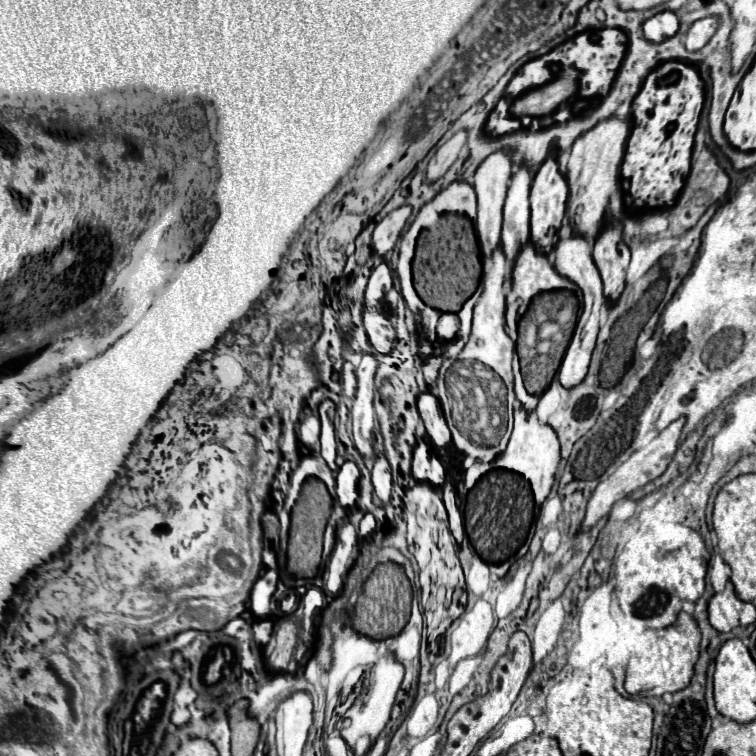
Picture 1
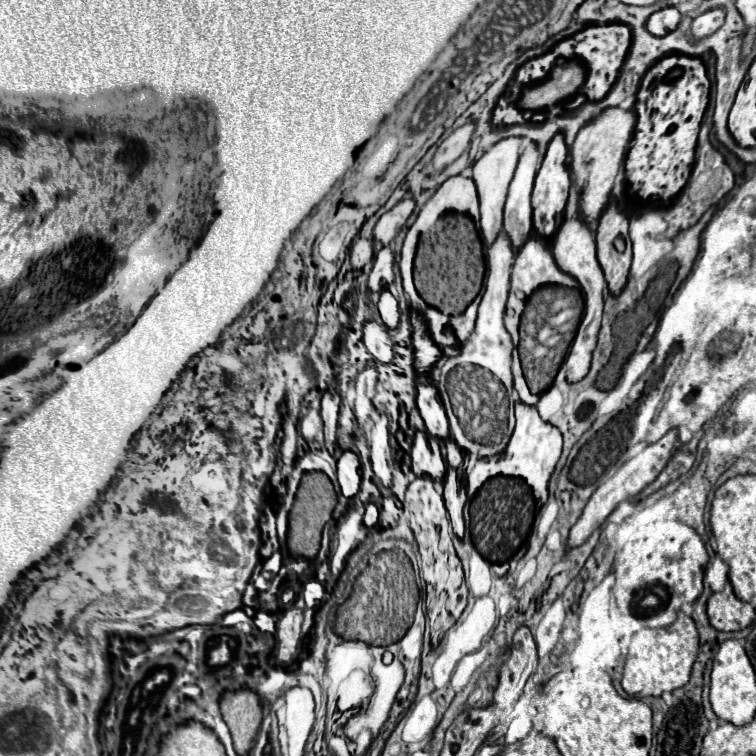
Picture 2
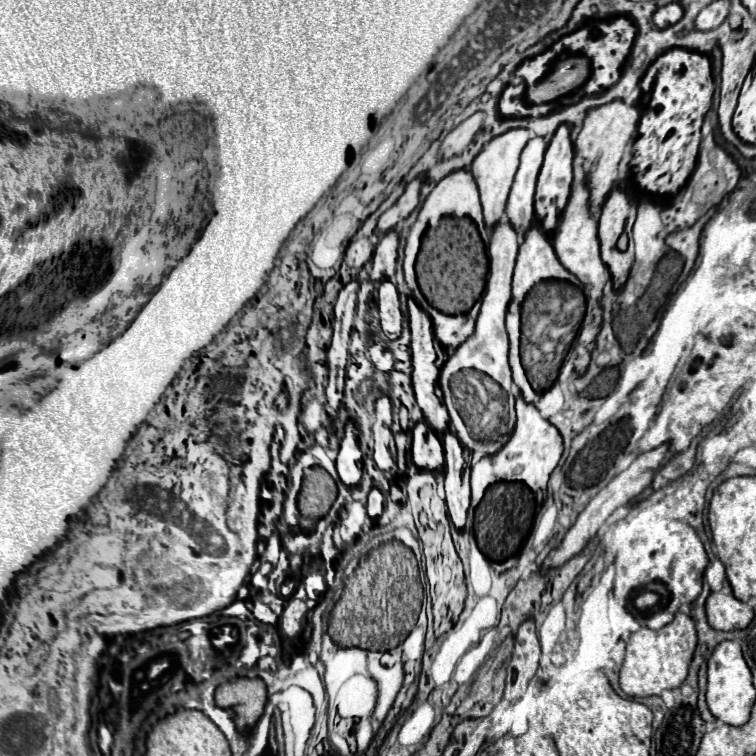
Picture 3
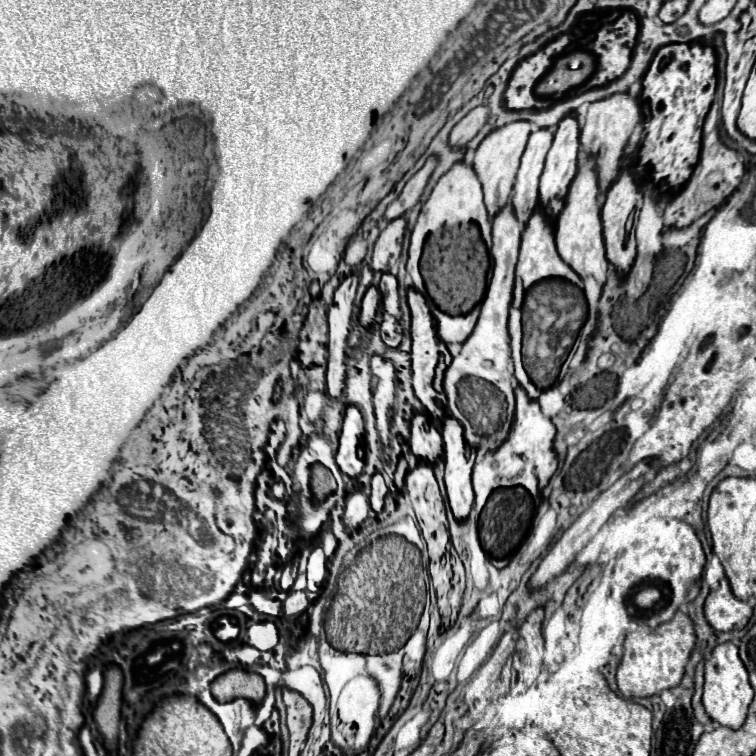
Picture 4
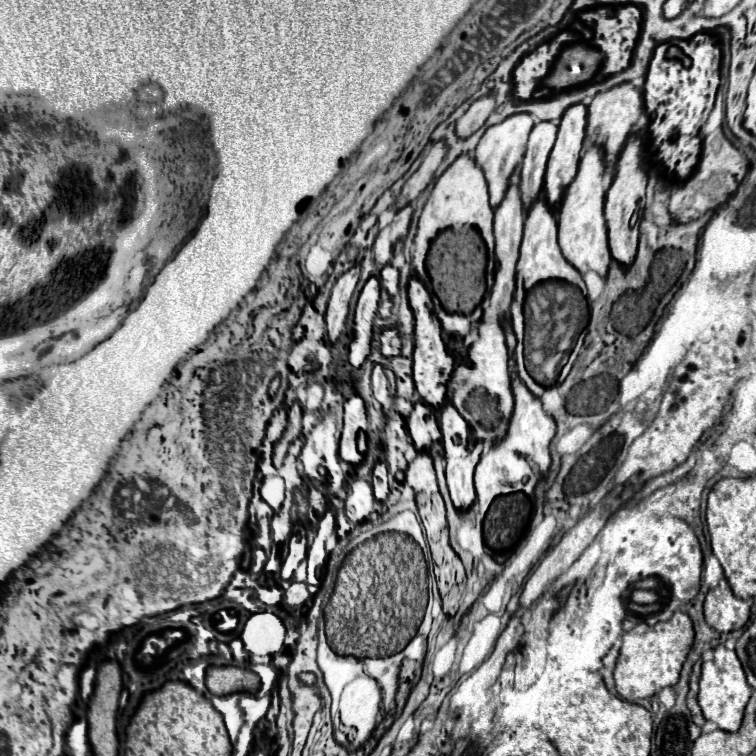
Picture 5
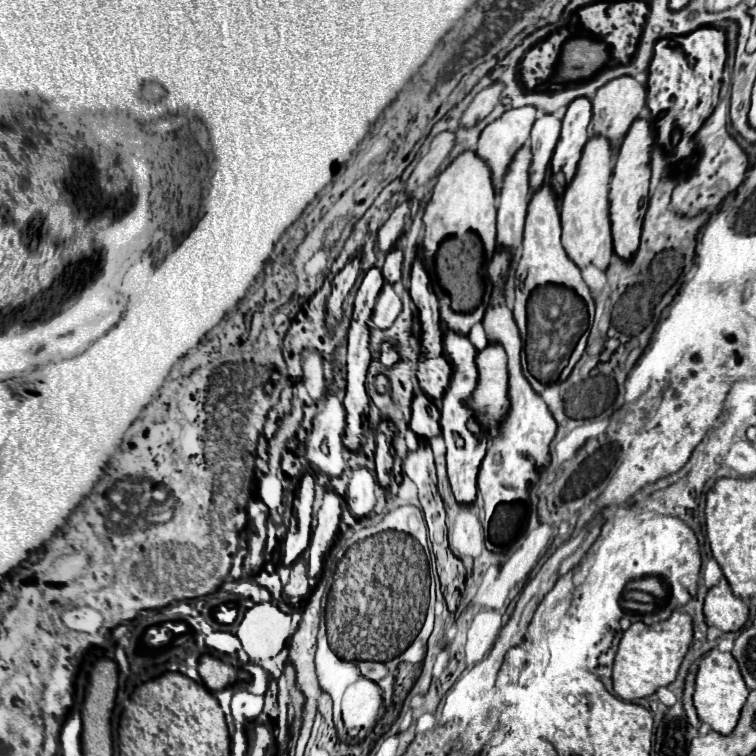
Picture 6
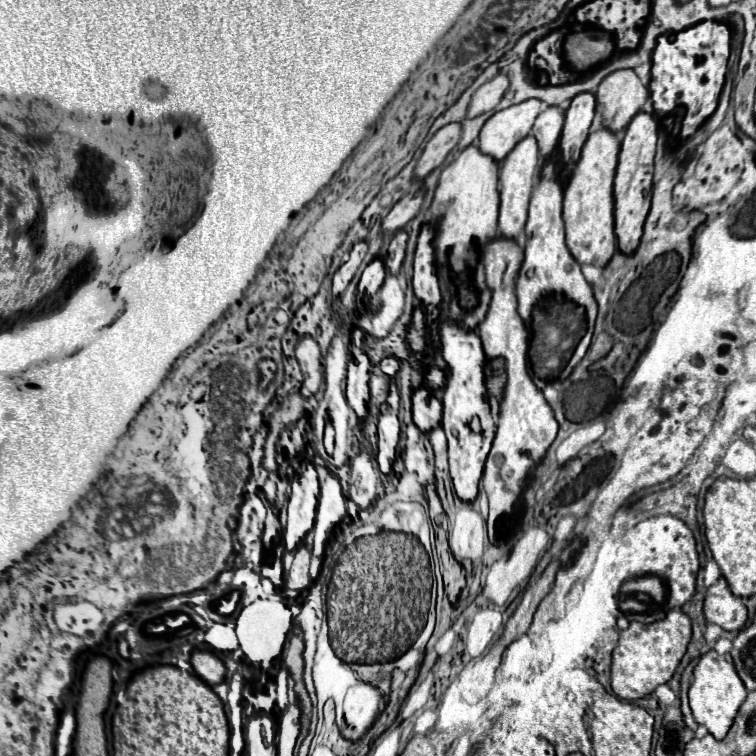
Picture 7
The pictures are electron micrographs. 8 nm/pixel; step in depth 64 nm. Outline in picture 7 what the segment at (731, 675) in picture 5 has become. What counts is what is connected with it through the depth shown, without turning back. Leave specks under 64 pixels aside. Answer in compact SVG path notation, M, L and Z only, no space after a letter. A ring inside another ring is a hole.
M710 650L700 658L694 668L694 680L690 686L690 708L696 722L704 724L716 740L722 740L728 734L740 704L746 700L746 694L748 692L734 668L734 660L730 654L716 654L716 650Z

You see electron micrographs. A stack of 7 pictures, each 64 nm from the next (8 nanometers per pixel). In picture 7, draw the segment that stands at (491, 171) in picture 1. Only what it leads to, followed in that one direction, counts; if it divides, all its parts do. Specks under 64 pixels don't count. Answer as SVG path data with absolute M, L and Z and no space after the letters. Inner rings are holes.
M526 100L496 112L480 130L480 152L492 156L496 162L502 162L512 148L530 134L540 108L540 100Z

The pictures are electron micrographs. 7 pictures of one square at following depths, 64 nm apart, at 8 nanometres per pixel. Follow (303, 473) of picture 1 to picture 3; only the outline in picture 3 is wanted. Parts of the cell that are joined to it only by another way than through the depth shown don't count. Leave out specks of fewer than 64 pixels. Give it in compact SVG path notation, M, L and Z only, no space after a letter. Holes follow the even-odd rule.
M314 446L316 450L310 450L310 454L314 454L312 458L314 458L314 462L310 462L310 464L306 464L306 466L322 466L322 468L326 468L330 474L332 474L332 478L338 478L338 474L336 474L336 466L334 466L334 462L328 458L328 448L322 448L322 446Z

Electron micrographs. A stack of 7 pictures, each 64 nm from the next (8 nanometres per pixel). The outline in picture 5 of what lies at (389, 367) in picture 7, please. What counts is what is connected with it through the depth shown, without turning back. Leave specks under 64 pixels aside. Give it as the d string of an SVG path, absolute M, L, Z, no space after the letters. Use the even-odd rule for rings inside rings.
M384 328L380 334L382 354L384 356L398 356L400 354L400 334L396 328Z

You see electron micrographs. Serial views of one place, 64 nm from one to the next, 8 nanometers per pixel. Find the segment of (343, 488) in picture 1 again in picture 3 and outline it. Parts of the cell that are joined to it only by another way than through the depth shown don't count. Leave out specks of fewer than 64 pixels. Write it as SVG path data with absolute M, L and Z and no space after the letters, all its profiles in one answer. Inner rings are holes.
M352 420L346 422L344 438L340 442L340 452L336 458L336 470L340 476L340 482L348 488L354 490L360 484L362 478L362 452L358 448L358 430Z

